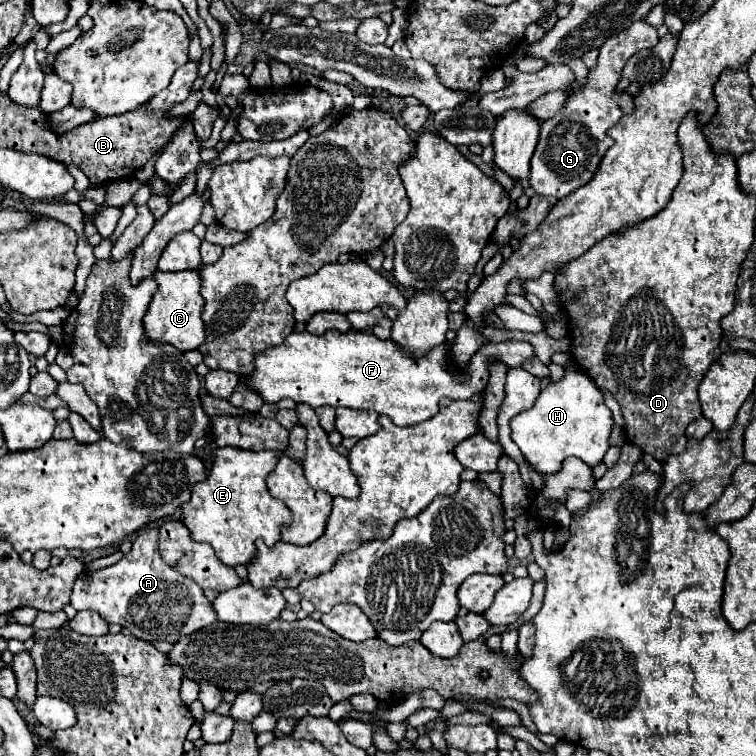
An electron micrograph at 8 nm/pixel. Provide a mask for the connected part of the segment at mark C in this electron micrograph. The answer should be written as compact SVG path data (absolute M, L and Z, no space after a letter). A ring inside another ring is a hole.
M193 270L155 272L157 290L143 316L145 336L157 344L173 344L177 350L197 350L205 342L205 326L201 324L201 276Z

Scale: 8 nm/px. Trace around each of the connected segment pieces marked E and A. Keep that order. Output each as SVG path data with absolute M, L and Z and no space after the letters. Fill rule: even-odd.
M233 446L217 448L207 480L197 482L191 500L181 506L183 524L189 528L193 540L209 542L223 564L249 564L255 540L263 538L273 547L281 539L281 528L291 522L287 506L273 498L265 484L265 478L275 468L279 456L281 452L273 450L251 452Z
M159 528L141 530L131 552L117 564L97 572L83 572L73 586L71 606L75 610L99 612L107 624L119 624L147 642L167 640L175 644L179 638L217 622L203 590L191 578L179 574L161 560Z

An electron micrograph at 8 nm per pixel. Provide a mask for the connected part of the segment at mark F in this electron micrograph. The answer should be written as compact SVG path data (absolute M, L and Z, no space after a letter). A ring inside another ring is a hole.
M307 330L303 332L291 332L283 344L271 346L265 352L255 352L253 358L253 370L243 376L243 382L247 388L257 392L263 402L267 404L277 404L283 398L291 398L295 404L309 404L311 408L319 406L345 406L345 408L355 408L355 410L373 410L377 414L387 414L397 426L415 426L423 420L429 420L439 412L439 400L441 398L452 398L454 400L472 400L471 398L485 388L489 382L489 368L485 364L487 358L497 358L497 360L529 360L535 356L533 346L529 342L499 342L499 344L487 344L481 348L477 356L473 356L467 372L469 372L469 382L459 384L449 372L445 372L445 366L449 364L447 358L447 344L441 344L441 348L435 348L433 352L425 354L425 358L407 358L397 344L391 340L379 340L373 334L363 334L363 332L337 332L337 330L327 330L323 336L309 334Z

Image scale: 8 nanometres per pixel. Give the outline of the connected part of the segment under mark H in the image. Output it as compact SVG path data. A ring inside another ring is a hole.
M567 370L563 380L541 390L537 404L529 412L511 420L511 438L523 452L525 460L539 474L557 474L561 464L569 456L581 458L587 466L597 466L603 462L609 450L613 418L611 410L603 404L603 394L585 374L577 370Z

